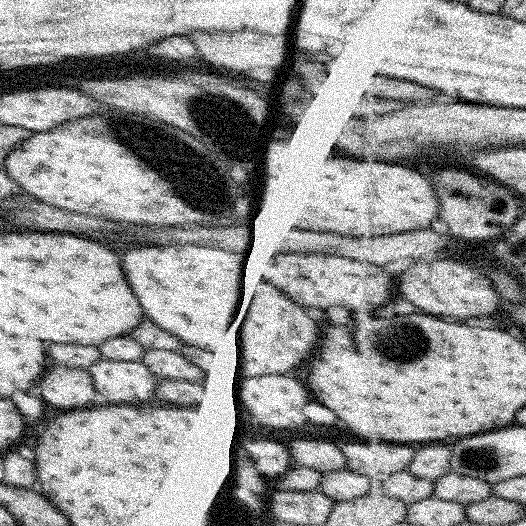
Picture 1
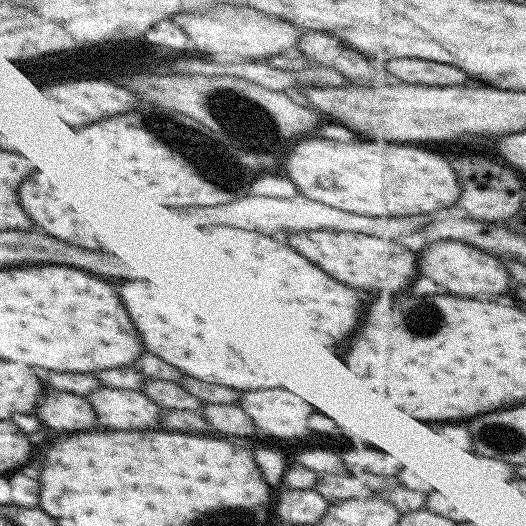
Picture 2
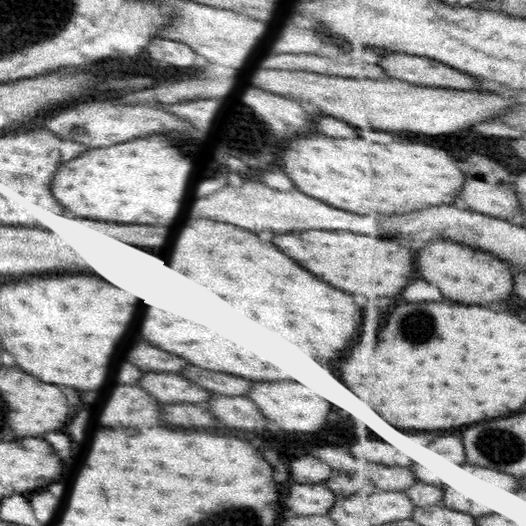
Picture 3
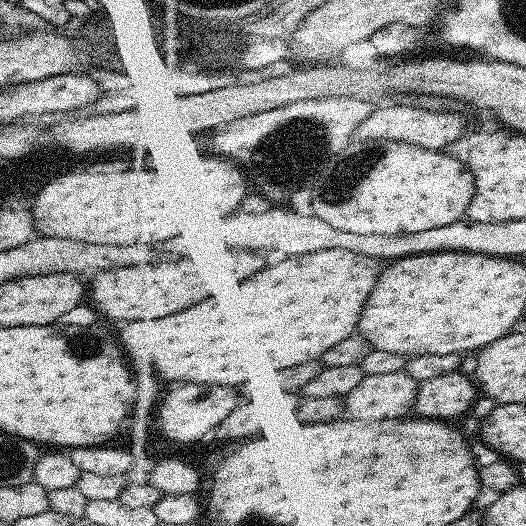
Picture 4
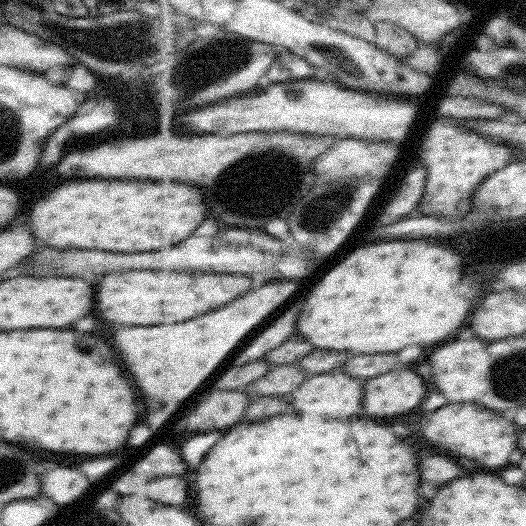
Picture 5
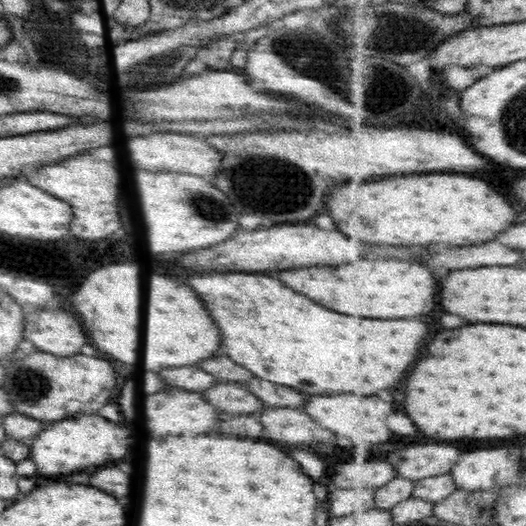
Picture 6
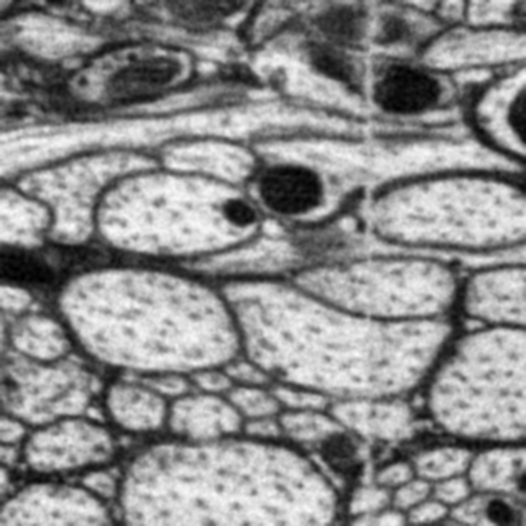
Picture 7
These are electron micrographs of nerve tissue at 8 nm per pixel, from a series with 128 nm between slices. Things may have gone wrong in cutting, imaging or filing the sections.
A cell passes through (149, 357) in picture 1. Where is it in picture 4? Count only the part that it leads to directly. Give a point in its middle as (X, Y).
(341, 381)

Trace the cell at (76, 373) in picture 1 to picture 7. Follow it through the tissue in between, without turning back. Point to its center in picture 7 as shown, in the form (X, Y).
(134, 409)

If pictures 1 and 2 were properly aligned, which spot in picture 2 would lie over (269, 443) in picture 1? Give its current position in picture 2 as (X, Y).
(263, 447)

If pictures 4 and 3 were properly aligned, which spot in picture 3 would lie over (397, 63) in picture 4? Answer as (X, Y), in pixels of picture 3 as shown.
(168, 71)

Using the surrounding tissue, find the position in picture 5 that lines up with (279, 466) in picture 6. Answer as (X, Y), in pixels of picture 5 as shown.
(221, 454)

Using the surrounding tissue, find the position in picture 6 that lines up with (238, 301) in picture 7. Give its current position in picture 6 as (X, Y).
(229, 301)

